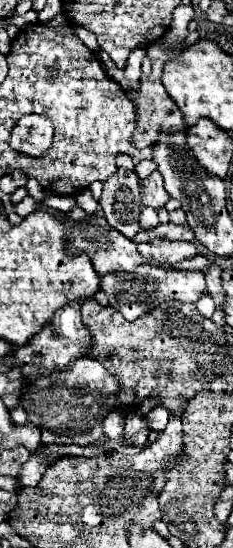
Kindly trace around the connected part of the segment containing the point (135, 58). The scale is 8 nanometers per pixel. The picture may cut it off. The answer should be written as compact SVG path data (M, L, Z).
M135 48L135 52L131 52L131 56L127 58L127 64L123 69L117 68L105 51L99 50L95 54L103 62L107 78L117 82L123 90L129 90L129 92L137 92L139 90L141 76L143 76L141 74L141 60L147 56L145 48Z

